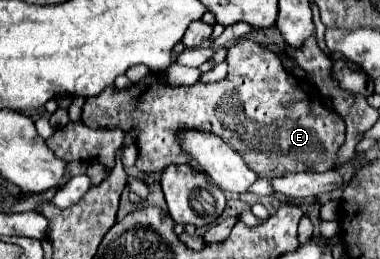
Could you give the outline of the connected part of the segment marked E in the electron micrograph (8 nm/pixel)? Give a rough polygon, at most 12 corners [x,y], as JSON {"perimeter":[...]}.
{"perimeter":[[258,42],[216,84],[150,72],[86,98],[138,128],[142,172],[184,164],[176,128],[218,134],[258,176],[326,172],[344,120]]}

